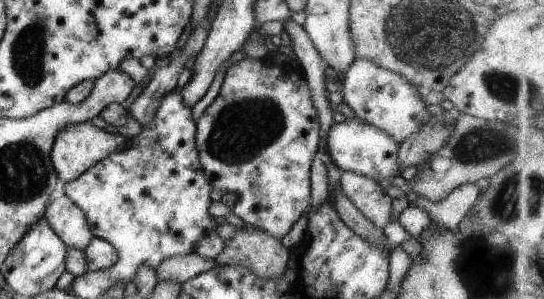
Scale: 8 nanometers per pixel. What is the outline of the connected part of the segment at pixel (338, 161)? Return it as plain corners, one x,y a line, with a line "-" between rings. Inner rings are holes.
355,117
345,118
340,123
333,122
325,136
325,151
340,170
358,173
374,180
377,177
395,177
401,173
398,149
399,144
386,132

